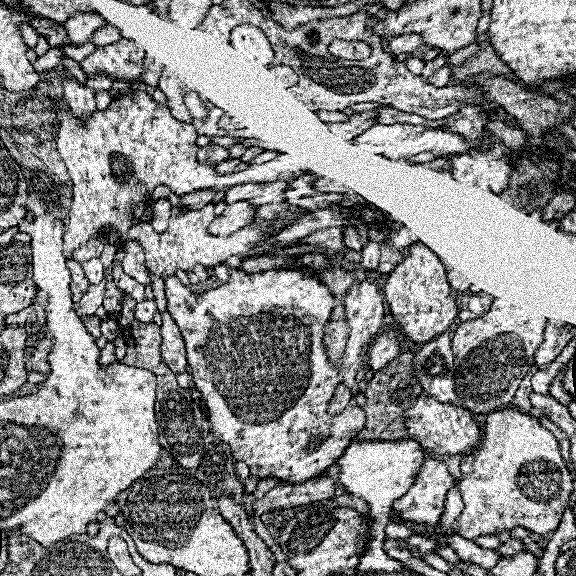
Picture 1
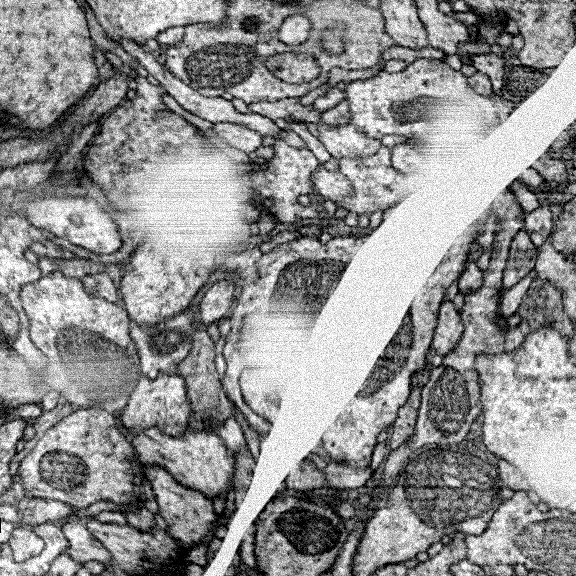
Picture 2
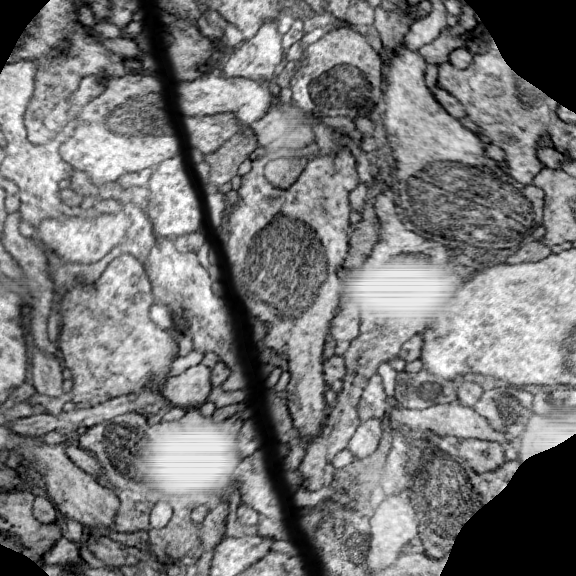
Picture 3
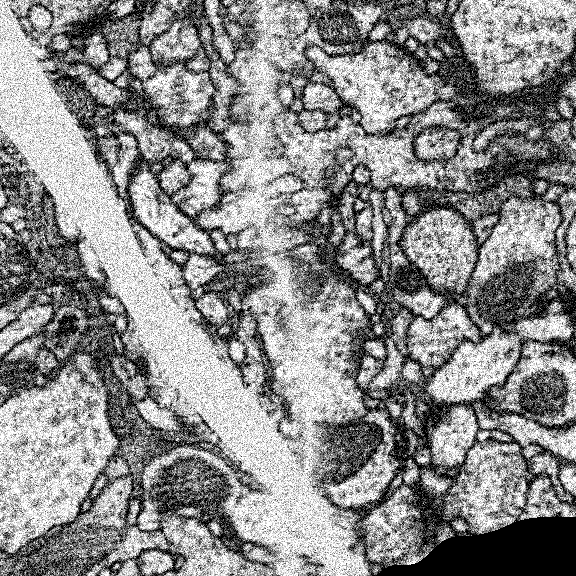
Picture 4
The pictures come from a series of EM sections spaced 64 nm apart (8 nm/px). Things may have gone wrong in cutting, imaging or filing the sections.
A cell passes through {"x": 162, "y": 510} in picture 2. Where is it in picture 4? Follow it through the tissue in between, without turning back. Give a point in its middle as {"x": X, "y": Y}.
{"x": 450, "y": 432}

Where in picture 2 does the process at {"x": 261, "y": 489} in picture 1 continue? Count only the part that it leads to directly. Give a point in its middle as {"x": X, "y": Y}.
{"x": 339, "y": 477}

